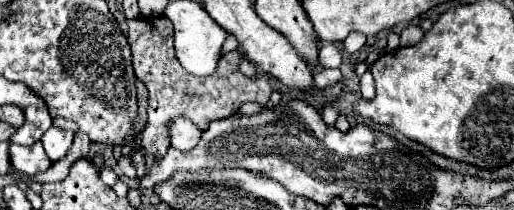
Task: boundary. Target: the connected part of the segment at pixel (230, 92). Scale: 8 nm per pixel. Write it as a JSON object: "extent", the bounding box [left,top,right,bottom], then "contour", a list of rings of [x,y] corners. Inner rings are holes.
{"extent":[128,16,272,160],"contour":[[[166,16],[154,18],[136,18],[128,20],[128,42],[134,54],[134,72],[136,78],[142,80],[150,92],[148,98],[148,124],[140,132],[140,138],[134,140],[152,154],[156,160],[168,152],[170,146],[170,122],[180,116],[198,124],[198,128],[206,130],[212,120],[220,120],[238,112],[244,102],[256,102],[266,106],[272,94],[270,76],[266,72],[256,72],[254,76],[244,76],[240,72],[240,58],[244,56],[240,50],[226,52],[222,56],[222,64],[212,76],[198,78],[188,74],[176,58],[174,52],[174,34],[172,24]]]}

